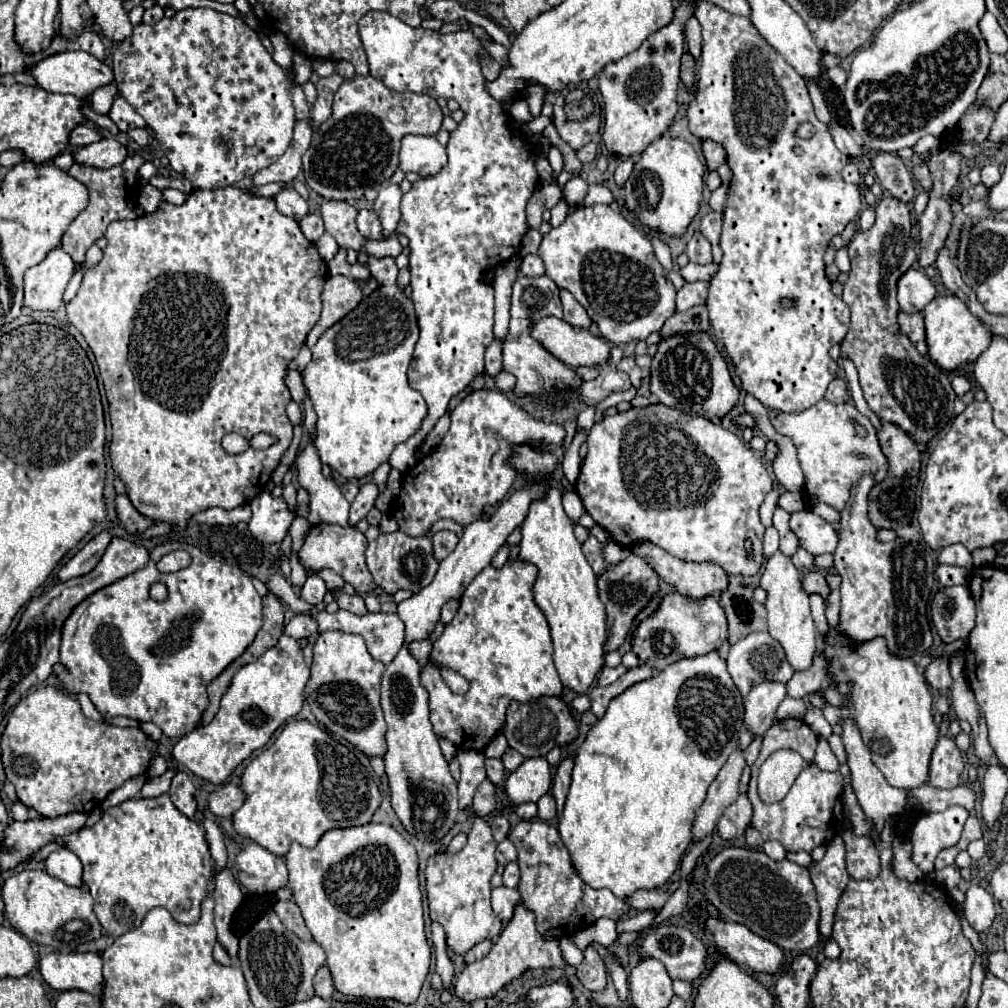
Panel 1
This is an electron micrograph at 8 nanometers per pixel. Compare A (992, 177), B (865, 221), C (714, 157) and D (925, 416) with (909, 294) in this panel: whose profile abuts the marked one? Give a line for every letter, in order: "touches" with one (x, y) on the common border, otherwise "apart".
A: apart
B: apart
C: apart
D: touches (896, 287)

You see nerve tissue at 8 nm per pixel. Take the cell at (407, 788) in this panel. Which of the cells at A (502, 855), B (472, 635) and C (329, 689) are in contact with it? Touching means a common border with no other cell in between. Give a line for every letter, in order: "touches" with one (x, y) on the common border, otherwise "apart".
A: apart
B: touches (427, 704)
C: touches (382, 712)

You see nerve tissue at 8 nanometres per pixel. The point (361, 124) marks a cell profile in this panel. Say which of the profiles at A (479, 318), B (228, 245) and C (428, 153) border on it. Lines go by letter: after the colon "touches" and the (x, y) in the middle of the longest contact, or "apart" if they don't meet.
A: touches (401, 91)
B: apart
C: touches (408, 135)

